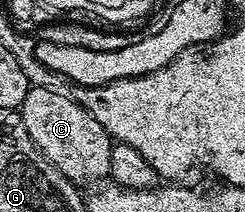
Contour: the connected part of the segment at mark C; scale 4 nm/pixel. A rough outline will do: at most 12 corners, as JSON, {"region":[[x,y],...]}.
{"region":[[32,86],[32,142],[76,186],[109,177],[112,141],[84,106]]}

